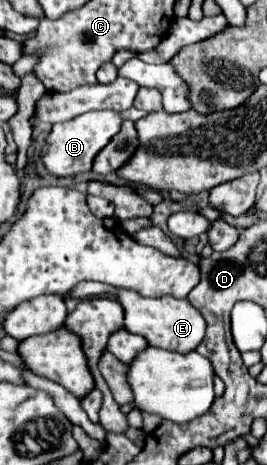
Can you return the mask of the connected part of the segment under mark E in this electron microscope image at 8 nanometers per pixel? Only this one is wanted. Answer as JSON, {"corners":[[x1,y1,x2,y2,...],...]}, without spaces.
{"corners":[[87,281,79,283,73,291,64,298,85,298,99,296,105,293,113,293,117,301,125,309,125,327,129,331,143,335,149,345,169,349,169,351,179,351,179,353,189,353,193,351,205,337,205,319,199,309,195,309,189,299,177,299,173,295,159,297,159,299,147,299,131,289,121,289,121,287,112,287,100,282]]}

